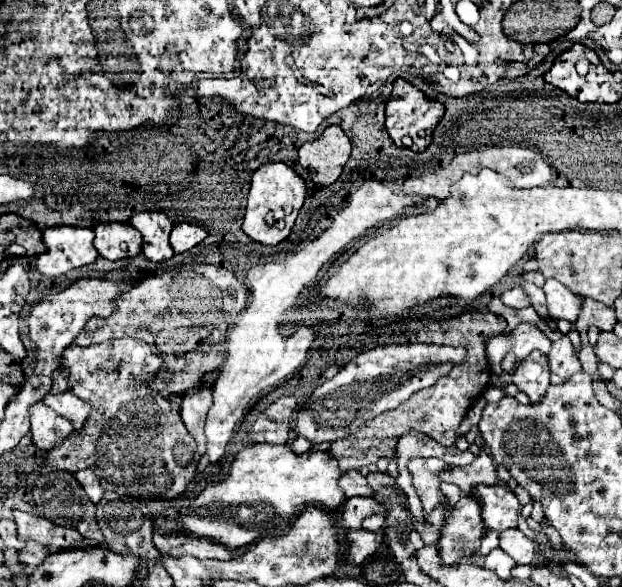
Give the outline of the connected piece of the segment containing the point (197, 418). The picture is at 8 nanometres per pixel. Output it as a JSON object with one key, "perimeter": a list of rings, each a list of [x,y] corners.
{"perimeter":[[[199,388],[195,394],[185,396],[181,402],[181,420],[187,426],[189,434],[195,438],[199,454],[205,454],[203,426],[205,426],[209,408],[211,408],[211,390],[209,388]]]}

